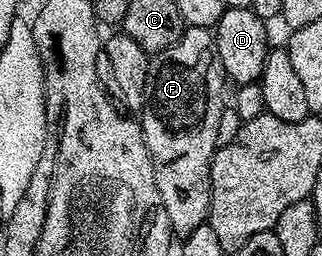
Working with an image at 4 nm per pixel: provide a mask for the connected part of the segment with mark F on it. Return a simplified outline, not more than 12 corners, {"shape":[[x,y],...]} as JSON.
{"shape":[[214,34],[150,56],[141,112],[176,236],[207,222],[225,106]]}

